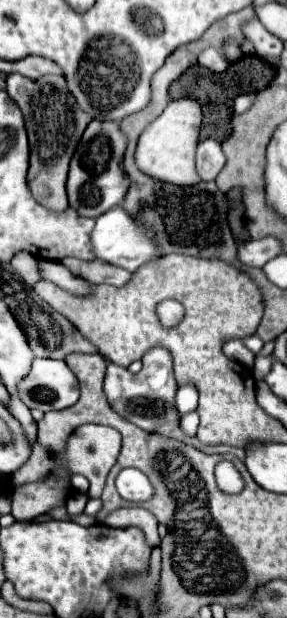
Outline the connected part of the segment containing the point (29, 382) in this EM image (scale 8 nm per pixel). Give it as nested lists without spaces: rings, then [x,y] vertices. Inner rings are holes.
[[[34,359],[30,373],[16,387],[18,397],[40,411],[58,411],[78,401],[78,381],[64,361]]]

